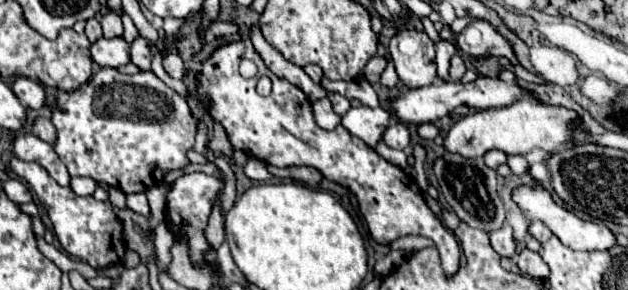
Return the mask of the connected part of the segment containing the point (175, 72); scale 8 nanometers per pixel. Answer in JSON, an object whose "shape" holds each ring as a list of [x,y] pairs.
{"shape":[[[167,53],[165,57],[163,57],[163,67],[165,67],[165,71],[171,75],[171,77],[175,77],[175,79],[181,79],[183,77],[183,61],[181,61],[181,57],[179,55],[173,55],[173,53]]]}

